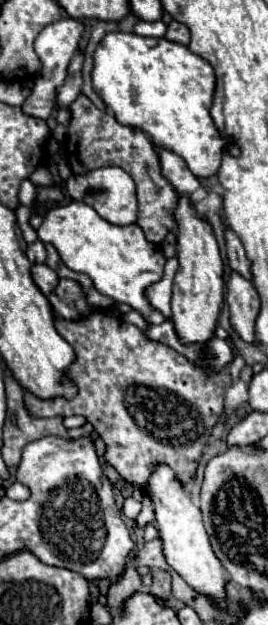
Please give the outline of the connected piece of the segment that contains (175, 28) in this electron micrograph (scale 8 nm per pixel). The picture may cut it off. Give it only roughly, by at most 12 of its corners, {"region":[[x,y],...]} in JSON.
{"region":[[172,21],[164,37],[188,45],[190,31],[186,25]]}

